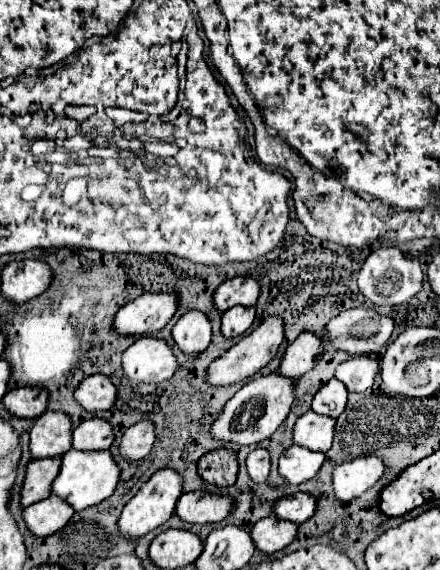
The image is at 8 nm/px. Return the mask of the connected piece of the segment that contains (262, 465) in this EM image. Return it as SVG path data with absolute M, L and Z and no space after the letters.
M254 450L248 454L246 458L246 468L248 468L248 476L254 482L266 482L268 472L270 472L270 456L266 450Z

